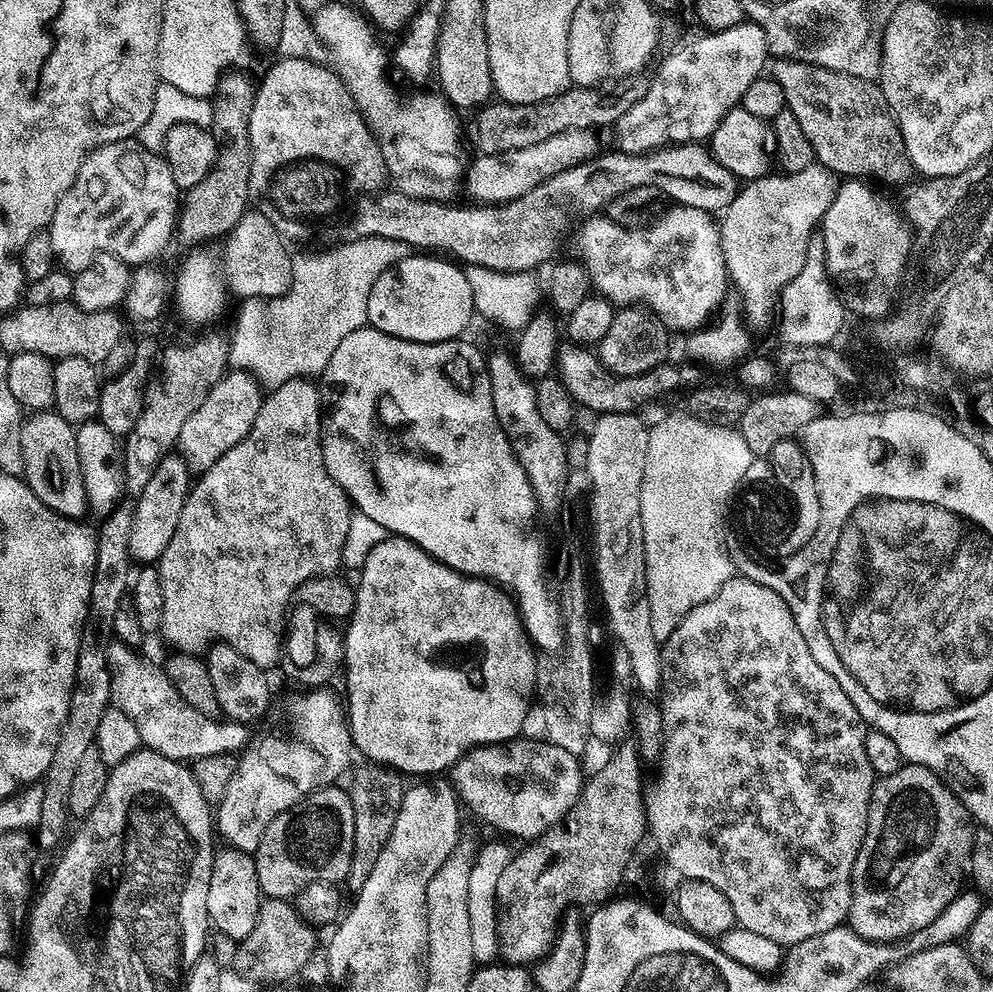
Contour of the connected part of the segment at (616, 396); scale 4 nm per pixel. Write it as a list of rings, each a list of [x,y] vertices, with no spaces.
[[[564,342],[561,343],[558,353],[558,379],[564,384],[573,403],[581,409],[589,408],[592,414],[636,412],[643,404],[648,404],[651,400],[660,400],[663,396],[678,391],[679,388],[695,389],[701,383],[700,372],[696,369],[699,367],[695,363],[687,363],[676,365],[665,362],[659,364],[653,372],[645,372],[642,376],[617,378],[604,367],[595,351]]]

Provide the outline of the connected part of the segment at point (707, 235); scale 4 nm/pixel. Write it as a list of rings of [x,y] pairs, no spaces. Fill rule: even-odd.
[[[673,203],[671,207],[672,209],[670,209],[665,216],[657,215],[647,226],[628,227],[623,224],[615,224],[607,214],[589,216],[575,229],[574,240],[576,236],[577,252],[575,255],[578,257],[579,263],[583,264],[585,270],[588,272],[589,285],[591,285],[603,299],[607,300],[609,304],[615,306],[617,309],[643,306],[657,321],[659,321],[659,323],[664,325],[669,333],[675,334],[675,332],[684,332],[683,334],[691,334],[697,330],[703,329],[705,325],[721,311],[722,305],[726,300],[724,295],[730,292],[730,277],[728,275],[728,267],[724,261],[724,255],[722,254],[720,229],[717,221],[713,219],[709,213],[698,210],[697,208],[691,208],[685,204]]]

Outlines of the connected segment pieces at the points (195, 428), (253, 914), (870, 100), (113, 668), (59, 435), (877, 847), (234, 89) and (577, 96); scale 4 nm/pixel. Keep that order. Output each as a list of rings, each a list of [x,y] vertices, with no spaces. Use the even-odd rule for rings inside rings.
[[[243,370],[229,371],[213,386],[206,402],[186,420],[186,426],[182,426],[178,441],[179,455],[183,456],[193,473],[203,474],[214,466],[214,462],[218,462],[218,458],[222,458],[222,454],[238,446],[238,442],[242,442],[246,434],[250,434],[262,403],[260,391],[260,381],[252,373]]]
[[[235,850],[227,851],[217,851],[212,857],[212,869],[210,870],[208,889],[206,890],[206,910],[208,911],[211,927],[217,933],[228,936],[229,939],[235,942],[239,942],[246,938],[246,934],[250,934],[250,930],[254,930],[254,922],[260,913],[262,893],[256,878],[255,859],[251,855]]]
[[[779,58],[771,61],[770,76],[781,88],[786,108],[801,124],[802,134],[809,140],[815,159],[829,173],[841,172],[844,178],[881,180],[876,181],[881,185],[904,184],[908,175],[913,175],[914,169],[904,155],[879,83]]]
[[[113,642],[108,646],[108,665],[112,675],[112,704],[115,711],[121,712],[137,728],[139,743],[143,747],[149,748],[152,752],[162,754],[171,760],[181,762],[195,762],[202,758],[211,756],[231,757],[232,752],[240,754],[249,747],[248,740],[249,729],[242,724],[234,724],[231,720],[224,718],[217,722],[215,719],[198,714],[196,710],[178,694],[178,690],[172,684],[167,671],[156,664],[151,664],[141,653],[128,645],[119,642]]]
[[[55,410],[34,412],[19,427],[18,439],[20,441],[20,453],[24,459],[22,476],[30,486],[30,490],[34,490],[36,497],[46,506],[50,506],[50,510],[54,510],[59,516],[64,516],[67,520],[79,521],[82,517],[80,515],[89,511],[89,506],[86,482],[83,481],[83,468],[79,460],[76,428],[66,423],[60,413]]]
[[[905,763],[894,774],[879,777],[872,785],[866,834],[852,867],[852,901],[847,927],[864,940],[895,942],[904,940],[934,918],[961,891],[960,871],[965,871],[972,850],[974,821],[964,803],[928,768]]]
[[[236,70],[221,77],[220,87],[212,100],[212,127],[210,129],[216,143],[216,164],[212,172],[194,188],[183,193],[178,208],[178,219],[174,233],[177,241],[185,244],[185,249],[196,250],[208,246],[211,240],[223,241],[238,222],[249,211],[248,192],[250,182],[250,146],[248,142],[248,119],[252,109],[254,84]]]
[[[637,74],[631,78],[625,78],[622,80],[617,80],[611,86],[608,87],[599,87],[599,88],[577,88],[575,86],[570,86],[566,89],[565,92],[561,94],[561,96],[555,96],[554,98],[550,98],[549,100],[543,100],[542,102],[538,102],[537,104],[506,104],[503,102],[489,102],[484,105],[483,108],[479,109],[476,121],[472,124],[472,129],[467,129],[466,136],[472,139],[472,144],[477,149],[475,150],[481,156],[489,156],[490,154],[506,154],[510,150],[526,150],[528,146],[538,146],[538,142],[546,142],[546,138],[554,138],[558,134],[566,134],[570,131],[576,130],[601,130],[600,128],[604,128],[607,126],[615,125],[615,122],[618,118],[622,118],[622,114],[626,114],[626,110],[630,110],[630,106],[634,106],[634,102],[638,102],[642,97],[644,97],[644,91],[648,88],[648,80],[645,79],[643,75]]]

